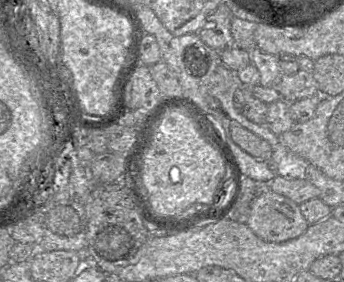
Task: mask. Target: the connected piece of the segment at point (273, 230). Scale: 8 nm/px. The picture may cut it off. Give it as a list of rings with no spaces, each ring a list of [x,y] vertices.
[[[261,190],[257,194],[242,220],[256,236],[275,243],[297,238],[309,226],[298,204],[271,190]]]

